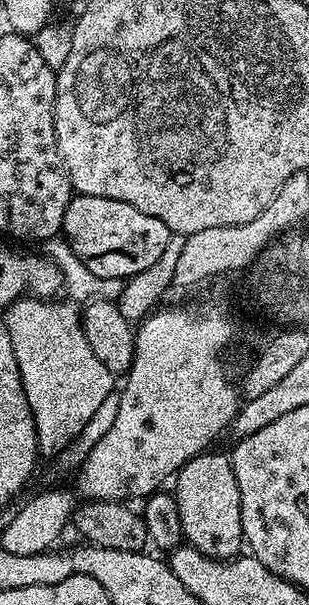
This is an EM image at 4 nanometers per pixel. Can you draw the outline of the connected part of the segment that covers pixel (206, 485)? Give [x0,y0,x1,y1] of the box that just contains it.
[175,453,243,560]

